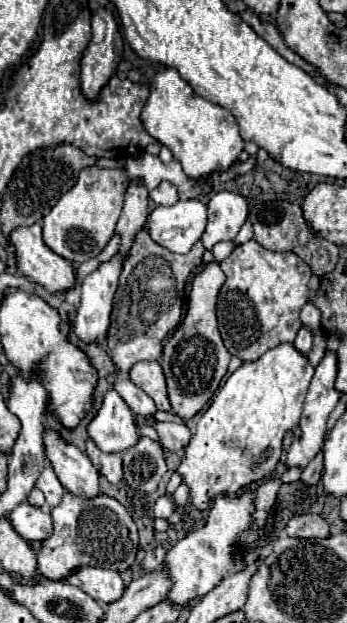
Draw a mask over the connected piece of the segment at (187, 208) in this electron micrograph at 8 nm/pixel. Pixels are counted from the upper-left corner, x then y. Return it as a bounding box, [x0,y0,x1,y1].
[148,201,206,253]

